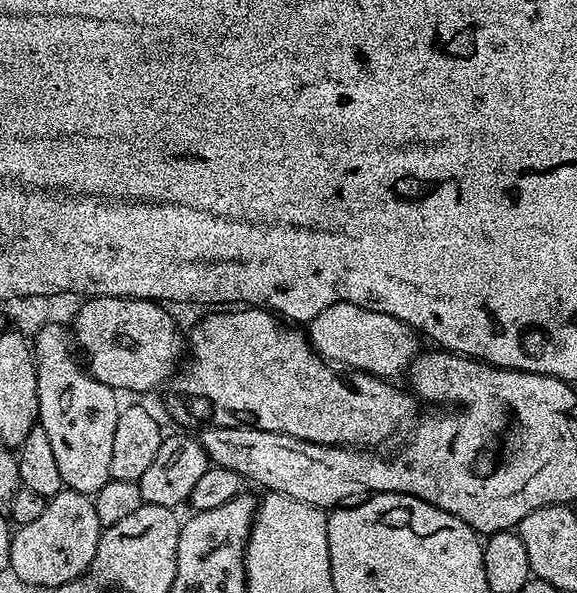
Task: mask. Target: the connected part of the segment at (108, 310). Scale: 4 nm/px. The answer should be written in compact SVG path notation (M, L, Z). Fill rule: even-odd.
M96 295L85 300L74 319L72 335L77 346L86 350L85 366L96 381L122 391L154 391L158 386L169 384L179 370L178 358L184 355L184 335L178 332L174 319L165 311L161 302L152 299L121 299Z

